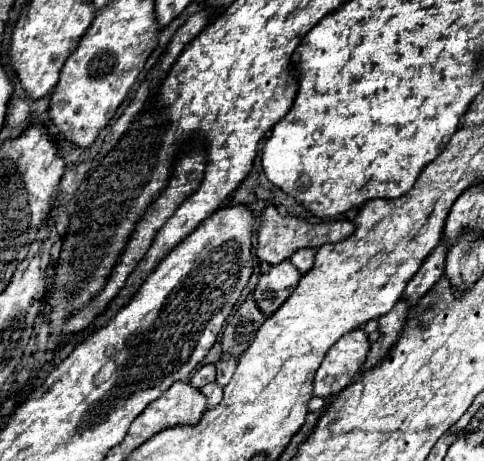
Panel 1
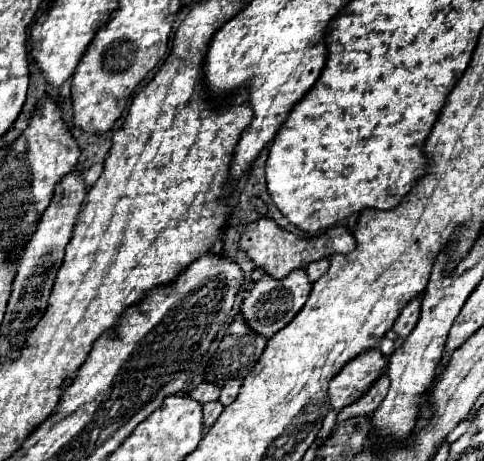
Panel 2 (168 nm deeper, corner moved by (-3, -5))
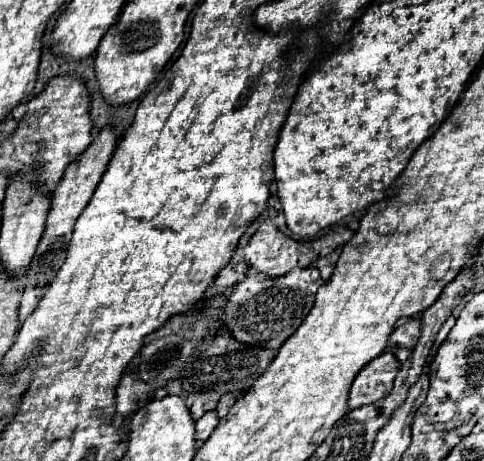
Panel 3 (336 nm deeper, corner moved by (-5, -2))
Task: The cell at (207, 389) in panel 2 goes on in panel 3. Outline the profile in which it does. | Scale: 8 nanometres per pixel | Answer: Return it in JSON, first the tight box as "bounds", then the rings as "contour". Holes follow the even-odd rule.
{"bounds":[189,392,221,420],"contour":[[[203,392],[203,394],[197,394],[195,400],[193,400],[193,404],[191,404],[191,408],[189,408],[191,414],[193,414],[193,418],[199,420],[205,412],[215,410],[219,398],[221,398],[221,396],[219,396],[217,392]]]}

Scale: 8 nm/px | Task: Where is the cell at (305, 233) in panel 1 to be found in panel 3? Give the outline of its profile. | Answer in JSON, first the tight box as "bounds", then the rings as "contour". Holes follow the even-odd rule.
{"bounds":[243,220,353,278],"contour":[[[265,220],[265,222],[261,222],[261,226],[259,226],[257,232],[255,232],[255,236],[253,236],[253,238],[249,240],[249,244],[245,246],[243,254],[245,254],[245,262],[247,262],[249,266],[253,266],[253,268],[257,268],[259,272],[275,278],[275,276],[287,274],[291,268],[297,268],[297,266],[299,266],[299,268],[311,266],[311,264],[315,262],[315,258],[319,260],[319,258],[331,254],[339,244],[343,246],[343,244],[347,244],[351,238],[353,238],[353,232],[351,232],[351,230],[339,228],[337,232],[329,232],[329,234],[323,236],[323,238],[317,238],[317,240],[299,240],[299,242],[297,242],[295,238],[285,236],[271,220]]]}

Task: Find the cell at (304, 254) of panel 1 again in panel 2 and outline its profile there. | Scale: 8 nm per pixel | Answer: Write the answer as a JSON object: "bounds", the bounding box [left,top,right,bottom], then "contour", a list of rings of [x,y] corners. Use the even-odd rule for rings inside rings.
{"bounds":[307,259,329,281],"contour":[[[321,259],[321,261],[313,261],[311,265],[307,265],[307,277],[311,279],[311,281],[317,281],[325,271],[329,269],[329,259]]]}

